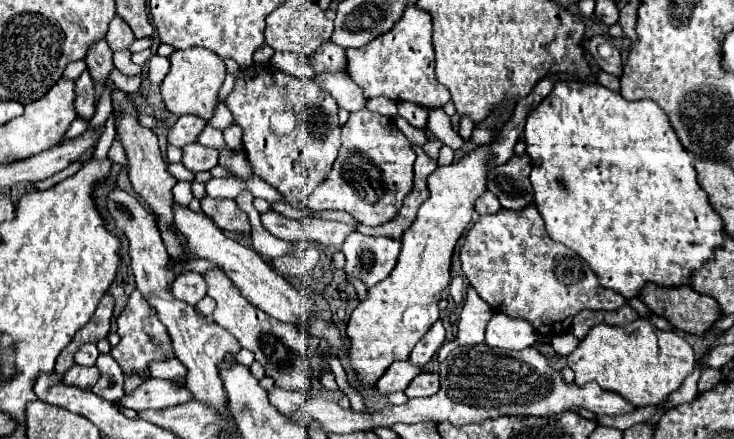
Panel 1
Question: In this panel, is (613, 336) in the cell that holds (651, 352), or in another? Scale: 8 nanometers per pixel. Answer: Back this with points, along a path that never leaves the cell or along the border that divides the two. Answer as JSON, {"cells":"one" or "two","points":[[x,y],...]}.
{"cells":"one","points":[[632,343]]}

